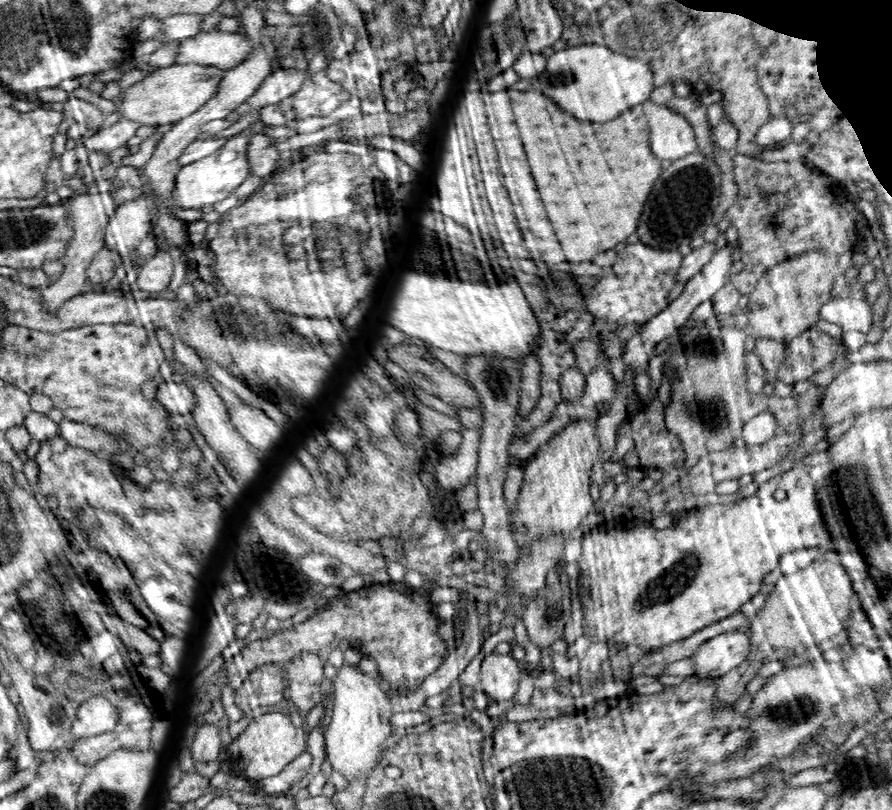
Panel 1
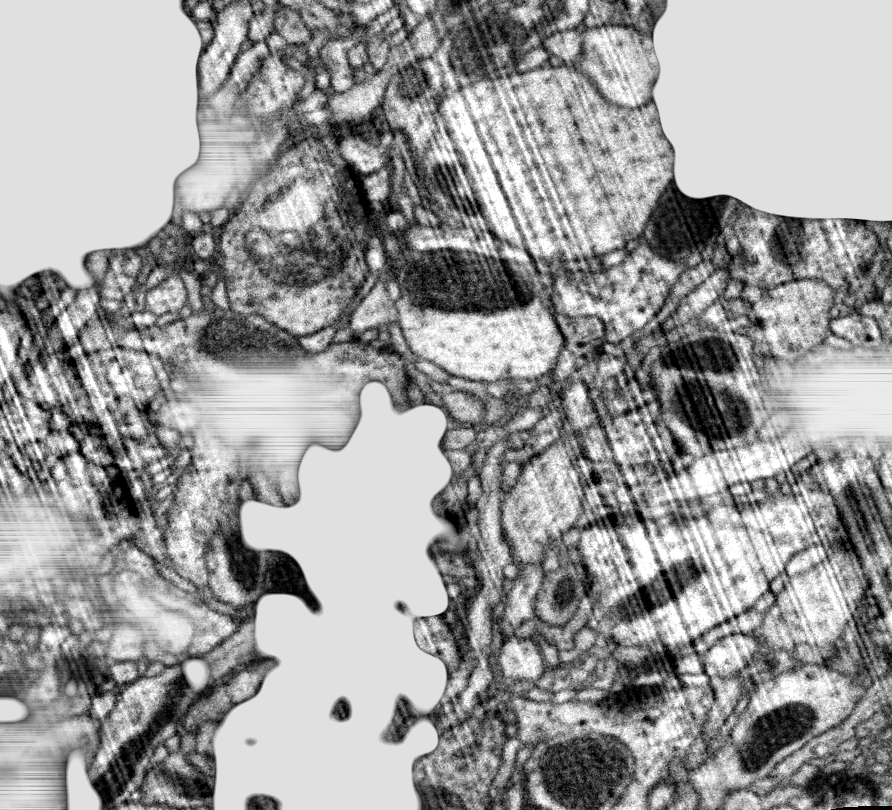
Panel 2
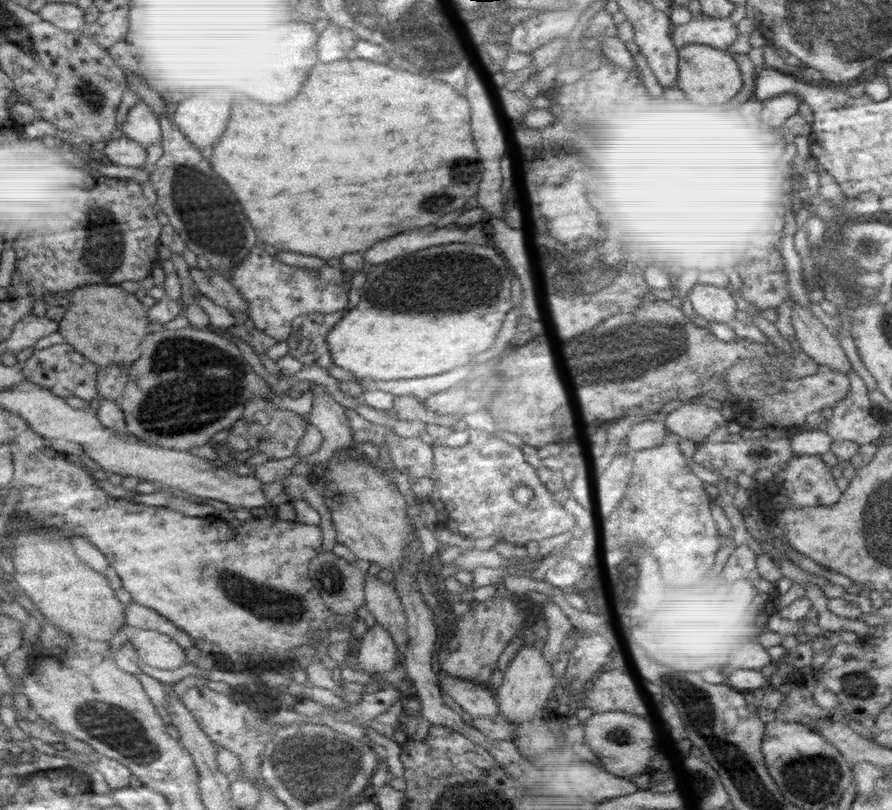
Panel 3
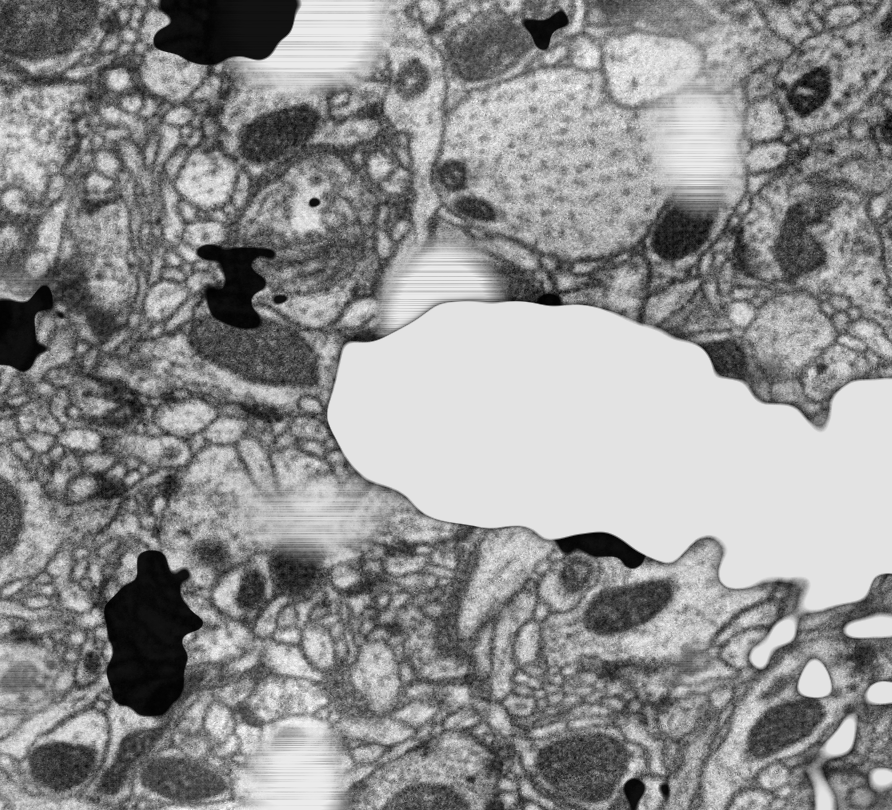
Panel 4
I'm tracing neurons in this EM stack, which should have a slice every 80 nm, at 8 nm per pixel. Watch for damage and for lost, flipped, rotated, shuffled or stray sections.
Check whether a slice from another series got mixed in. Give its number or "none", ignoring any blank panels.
none

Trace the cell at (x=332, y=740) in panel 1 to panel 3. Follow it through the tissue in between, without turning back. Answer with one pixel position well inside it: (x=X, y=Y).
(x=519, y=696)

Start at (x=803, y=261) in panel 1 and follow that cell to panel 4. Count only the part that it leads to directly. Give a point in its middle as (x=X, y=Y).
(x=790, y=331)

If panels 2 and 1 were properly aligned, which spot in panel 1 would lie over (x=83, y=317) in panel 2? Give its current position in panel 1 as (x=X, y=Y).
(x=69, y=299)

